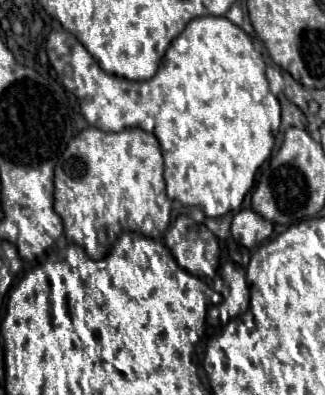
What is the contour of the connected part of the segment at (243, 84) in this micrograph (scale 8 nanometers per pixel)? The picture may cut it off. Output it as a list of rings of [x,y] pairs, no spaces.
[[[203,16],[203,18],[195,18],[191,20],[185,30],[171,42],[171,46],[167,48],[163,60],[161,60],[161,66],[159,66],[159,72],[151,78],[151,80],[145,80],[145,82],[129,82],[127,78],[117,78],[113,74],[107,74],[101,70],[101,66],[97,64],[97,60],[85,50],[85,46],[81,42],[77,42],[77,38],[73,38],[73,34],[69,34],[67,30],[59,30],[59,32],[51,32],[47,36],[47,56],[49,56],[49,62],[51,66],[55,68],[57,74],[69,74],[65,78],[65,86],[77,96],[79,100],[79,106],[81,106],[81,112],[85,116],[85,120],[103,130],[103,132],[121,132],[121,128],[133,128],[133,126],[139,126],[143,128],[145,132],[151,132],[157,136],[159,144],[161,144],[161,152],[164,161],[164,180],[167,182],[167,196],[169,200],[179,200],[181,204],[185,206],[199,206],[205,216],[209,218],[217,218],[217,216],[223,216],[227,212],[237,212],[241,208],[241,204],[246,196],[253,188],[255,184],[256,172],[260,168],[261,164],[265,160],[269,160],[271,152],[275,144],[275,134],[278,132],[278,128],[281,123],[281,107],[279,101],[269,90],[269,82],[265,78],[265,62],[263,62],[263,56],[253,48],[253,42],[251,38],[239,28],[235,26],[233,22],[229,22],[225,16]]]

